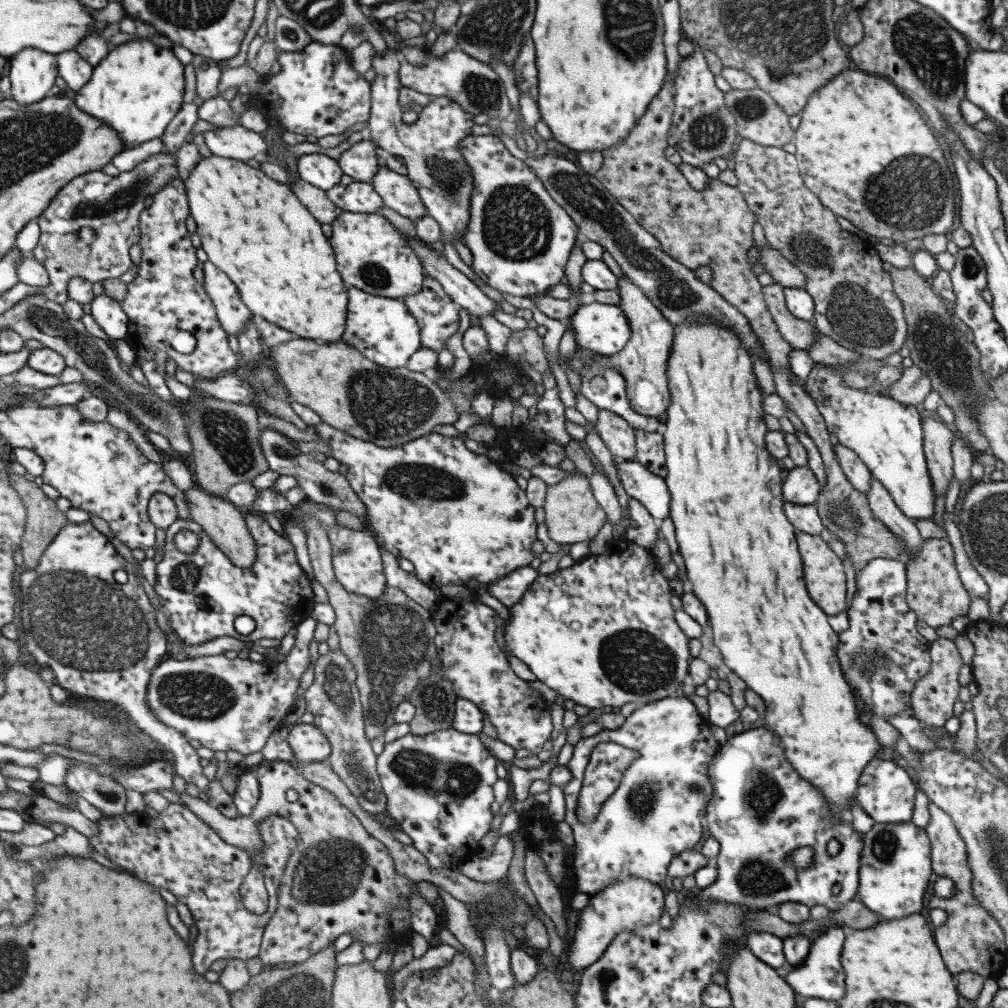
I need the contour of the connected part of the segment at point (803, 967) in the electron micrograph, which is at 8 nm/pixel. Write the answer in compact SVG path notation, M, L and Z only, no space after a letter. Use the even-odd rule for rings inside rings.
M831 924L829 930L825 930L823 938L815 937L810 943L810 949L805 962L800 962L795 968L786 967L781 976L784 981L805 998L818 998L838 1002L843 996L843 970L839 966L839 942L843 942L843 928L841 925Z

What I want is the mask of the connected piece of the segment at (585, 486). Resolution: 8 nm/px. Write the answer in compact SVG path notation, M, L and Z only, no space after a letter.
M571 475L562 478L555 484L546 485L543 503L544 524L548 536L556 543L583 542L597 534L607 520L605 511L593 498L592 488L584 475Z

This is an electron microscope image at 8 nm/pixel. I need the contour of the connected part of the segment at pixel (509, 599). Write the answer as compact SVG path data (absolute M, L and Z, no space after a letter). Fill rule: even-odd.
M523 566L515 569L504 578L493 580L493 583L487 583L485 589L487 594L509 608L519 602L519 598L523 597L523 593L529 589L529 585L533 583L537 574L537 570Z

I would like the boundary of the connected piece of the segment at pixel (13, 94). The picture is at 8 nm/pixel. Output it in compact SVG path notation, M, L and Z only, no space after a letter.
M25 48L7 58L9 98L17 105L29 105L45 98L57 76L54 54L39 49Z

